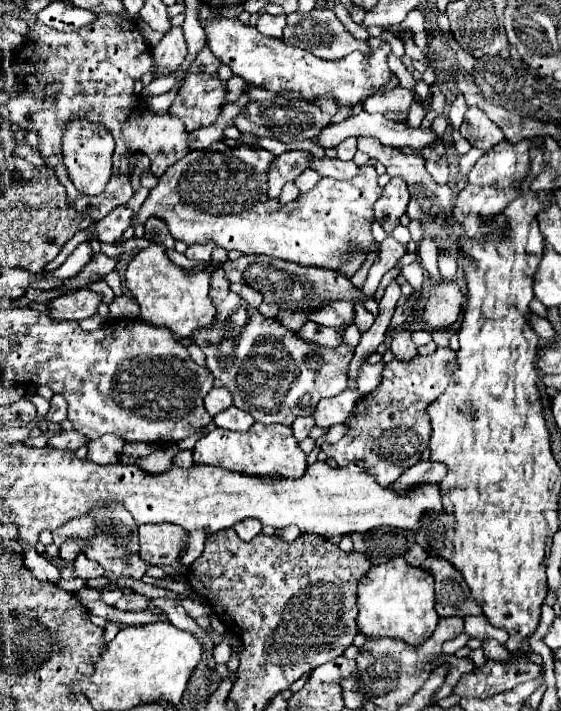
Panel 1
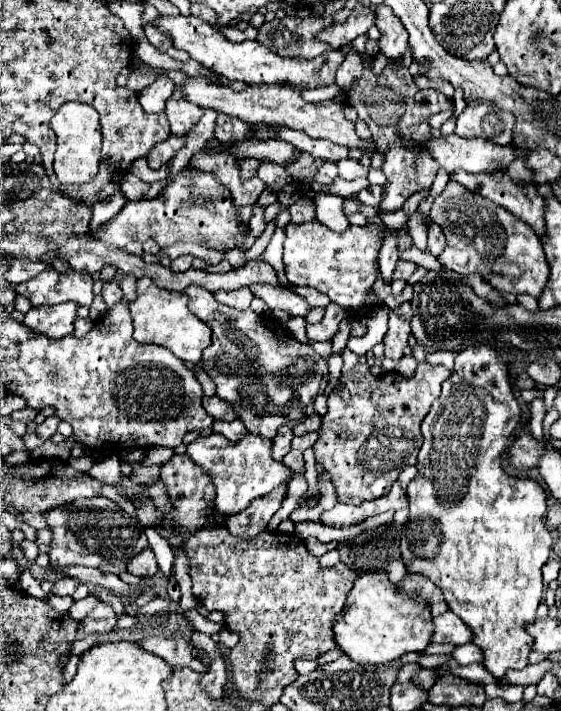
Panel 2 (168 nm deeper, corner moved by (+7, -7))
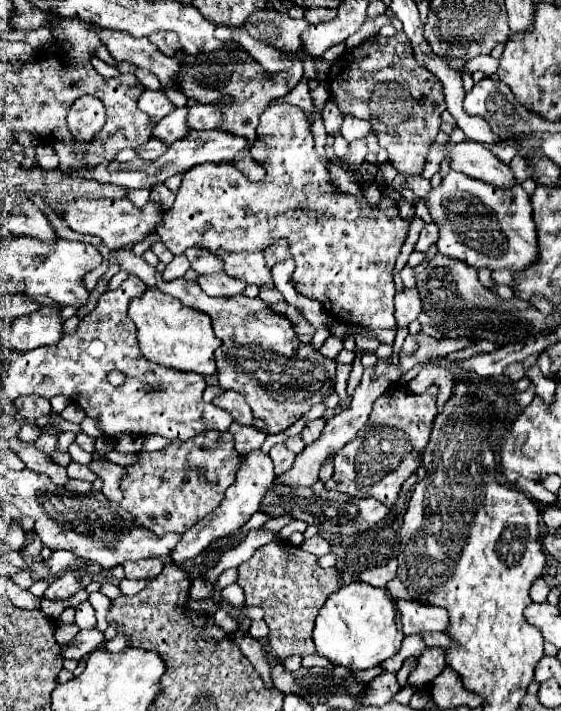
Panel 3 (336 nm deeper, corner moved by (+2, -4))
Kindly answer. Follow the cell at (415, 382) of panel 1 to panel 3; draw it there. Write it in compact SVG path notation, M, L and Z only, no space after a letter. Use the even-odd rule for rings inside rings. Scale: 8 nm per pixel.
M435 385L423 395L401 391L399 401L395 401L395 387L389 387L373 403L367 425L359 429L357 437L335 455L333 475L325 483L325 489L335 489L352 497L375 497L383 505L393 507L399 497L401 485L421 465L419 451L427 447L433 419L437 415L435 393Z

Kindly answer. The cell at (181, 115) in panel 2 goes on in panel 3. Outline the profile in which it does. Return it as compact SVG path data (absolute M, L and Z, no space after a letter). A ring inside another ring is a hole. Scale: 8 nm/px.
M175 109L167 117L163 117L155 127L153 127L153 137L171 145L175 139L183 139L187 135L187 109Z

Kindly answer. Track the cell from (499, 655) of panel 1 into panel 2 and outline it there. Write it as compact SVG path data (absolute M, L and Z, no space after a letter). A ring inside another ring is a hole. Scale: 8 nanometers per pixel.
M470 642L468 644L462 644L462 646L456 646L456 650L452 652L454 660L460 665L469 665L472 663L481 663L483 660L483 651Z

